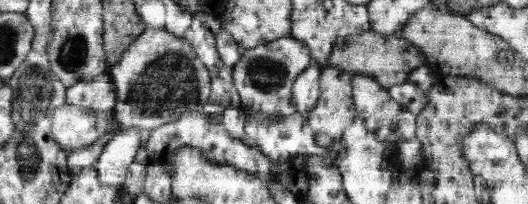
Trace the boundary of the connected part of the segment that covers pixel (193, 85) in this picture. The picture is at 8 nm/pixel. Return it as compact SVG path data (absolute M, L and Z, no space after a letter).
M146 28L123 52L119 62L109 68L109 75L116 92L116 122L98 142L68 154L67 166L72 175L94 165L102 148L123 128L136 126L148 134L159 125L179 121L183 114L203 112L210 96L209 69L189 43L161 29Z

